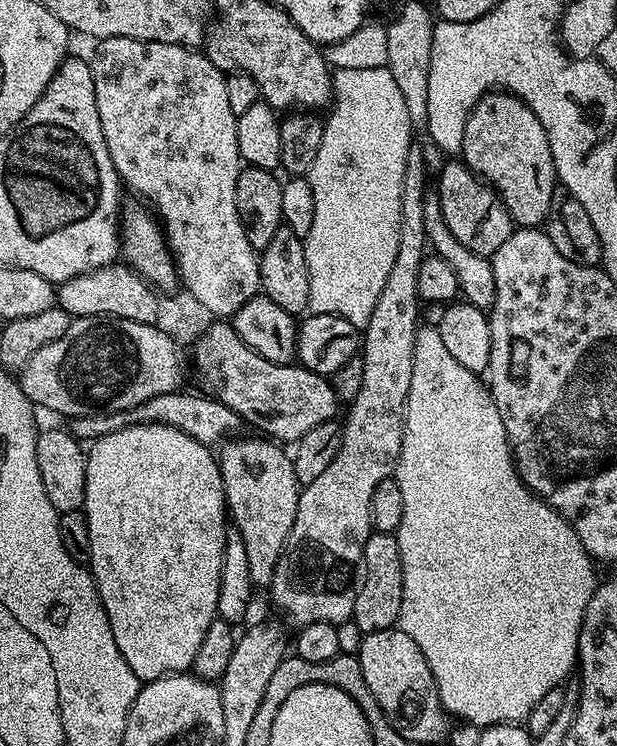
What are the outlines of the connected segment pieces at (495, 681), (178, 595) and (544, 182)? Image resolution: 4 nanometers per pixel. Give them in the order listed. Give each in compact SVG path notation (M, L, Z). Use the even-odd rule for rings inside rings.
M448 350L436 354L438 352L420 352L420 368L412 368L408 405L404 408L402 450L394 469L394 478L398 486L402 486L402 522L394 533L402 562L402 610L398 627L410 634L418 650L426 654L440 701L449 717L456 719L457 716L468 724L476 724L477 729L505 722L524 722L542 694L561 687L569 679L568 671L577 667L576 647L584 611L598 583L597 565L582 546L578 534L574 534L568 523L520 479L508 447L508 435L502 426L502 414L498 414L487 383L462 366Z
M139 424L126 430L114 430L114 434L106 434L91 441L87 453L86 498L82 511L88 519L90 530L90 576L96 582L96 594L102 602L105 617L110 622L110 630L114 630L114 642L118 642L122 658L126 658L130 670L134 670L134 674L142 682L187 673L198 654L198 646L202 646L202 638L206 638L206 630L210 630L210 622L218 619L218 586L222 582L222 558L226 550L230 517L228 503L224 501L224 483L217 457L209 445L165 424Z
M489 90L484 97L472 107L466 118L462 134L462 146L459 150L463 163L471 172L476 173L485 184L490 184L500 201L506 206L513 225L522 228L540 228L547 221L550 202L558 191L556 167L550 154L548 132L538 122L538 114L526 106L524 100L503 90Z

